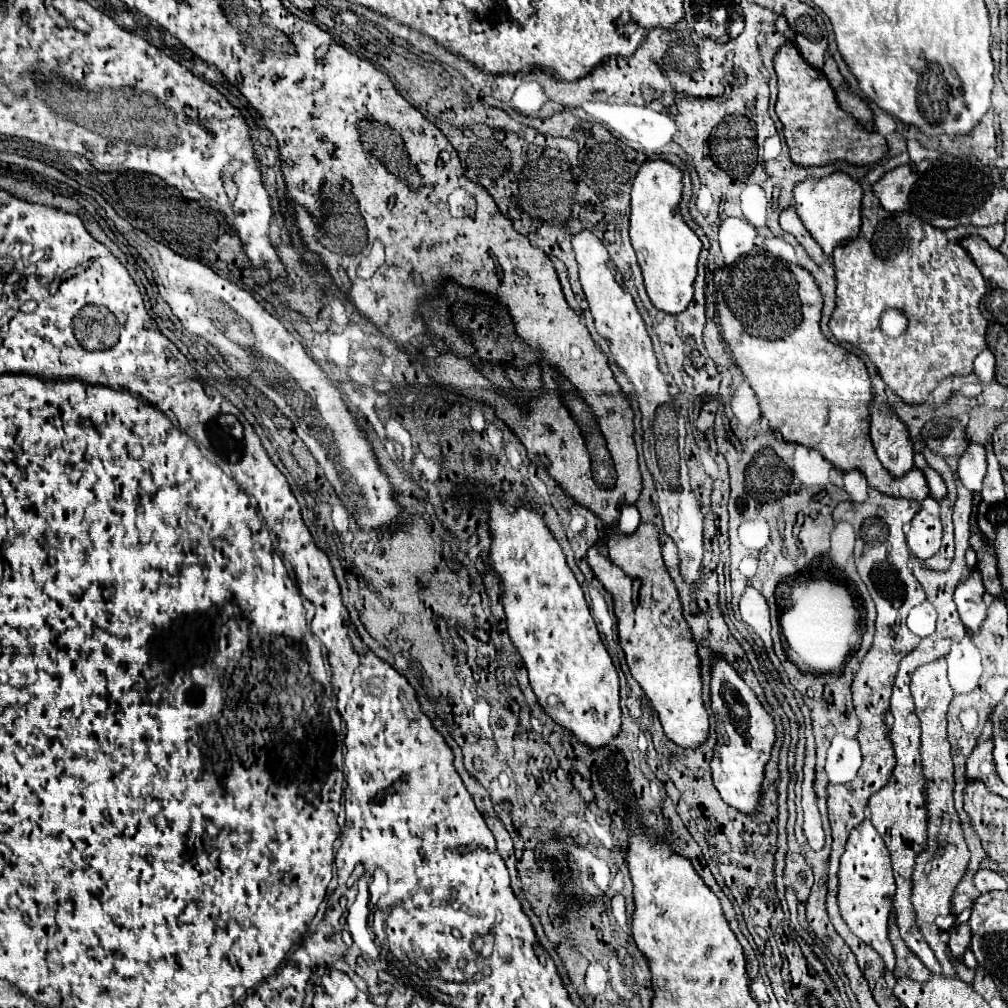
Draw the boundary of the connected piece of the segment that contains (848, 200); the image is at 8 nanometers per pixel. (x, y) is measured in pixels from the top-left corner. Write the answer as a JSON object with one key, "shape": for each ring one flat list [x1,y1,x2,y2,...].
{"shape":[[834,172,822,180,804,180,794,186,794,208,806,230,822,246,824,256,830,256,836,246,858,238,860,232,860,202,862,186,846,176,844,172]]}

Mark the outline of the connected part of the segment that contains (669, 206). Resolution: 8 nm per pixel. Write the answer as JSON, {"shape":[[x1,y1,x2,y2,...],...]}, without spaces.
{"shape":[[664,160,642,164,632,188,630,214,630,238,638,256,638,264,642,268,648,298,656,310,662,310,670,316,682,314,690,304,696,280,696,264,702,248,702,242,684,224,678,212,682,194,680,180,682,172]]}

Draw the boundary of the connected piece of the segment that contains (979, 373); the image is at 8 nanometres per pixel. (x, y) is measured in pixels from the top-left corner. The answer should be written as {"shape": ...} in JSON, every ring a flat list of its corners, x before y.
{"shape":[[989,348,984,349,974,361,973,372,983,383,990,383,995,376,994,356]]}

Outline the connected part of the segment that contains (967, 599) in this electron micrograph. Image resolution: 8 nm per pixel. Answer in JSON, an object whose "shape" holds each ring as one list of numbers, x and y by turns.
{"shape":[[972,572,964,582,958,584,954,592,954,602,960,620,972,634,978,634,978,628,986,618,986,604,982,602,982,594,984,594,984,586,980,572]]}

